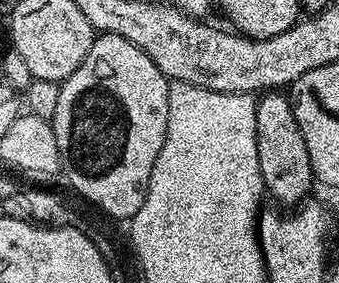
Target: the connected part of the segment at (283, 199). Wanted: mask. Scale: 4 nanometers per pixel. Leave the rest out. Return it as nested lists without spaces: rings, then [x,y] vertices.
[[[266,91],[257,98],[256,107],[256,155],[260,159],[260,175],[267,194],[275,197],[282,207],[297,207],[311,196],[310,185],[315,184],[312,163],[308,159],[308,143],[300,135],[300,123],[296,123],[293,104],[285,92]]]

